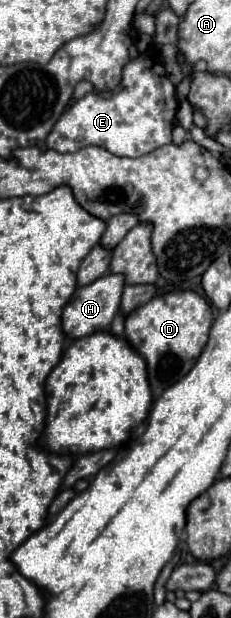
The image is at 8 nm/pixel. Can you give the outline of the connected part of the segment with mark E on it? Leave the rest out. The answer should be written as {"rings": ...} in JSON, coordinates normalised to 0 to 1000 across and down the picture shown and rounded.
{"rings":[[[671,83],[558,99],[532,112],[532,147],[481,160],[377,150],[264,186],[203,222],[203,238],[255,248],[342,244],[377,235],[429,235],[515,254],[610,254],[662,241],[740,231],[749,193],[775,176],[758,138],[723,128],[714,108]]]}

